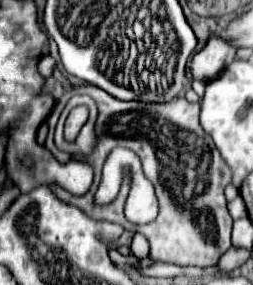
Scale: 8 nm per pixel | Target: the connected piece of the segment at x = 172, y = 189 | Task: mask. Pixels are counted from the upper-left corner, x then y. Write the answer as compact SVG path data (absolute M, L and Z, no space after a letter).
M83 84L79 94L89 94L99 108L95 122L97 144L91 154L75 154L79 160L87 160L95 168L95 182L85 196L73 196L57 184L49 184L57 198L67 204L75 204L83 212L97 212L93 196L101 180L101 168L105 158L115 146L133 150L141 162L143 172L155 186L159 200L159 216L145 226L127 226L133 232L143 234L149 240L151 256L161 262L177 266L215 266L219 258L231 248L231 224L233 218L227 212L223 188L231 182L231 170L215 150L215 144L203 132L199 124L199 104L189 104L185 98L175 98L167 106L121 102L109 96L97 86Z

